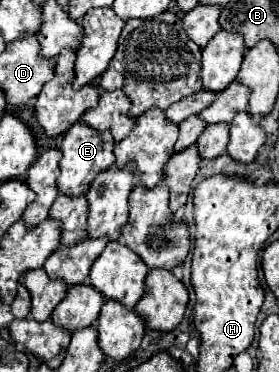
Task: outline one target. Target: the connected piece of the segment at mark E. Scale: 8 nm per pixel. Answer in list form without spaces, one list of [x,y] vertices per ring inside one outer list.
[[[75,122],[75,126],[69,126],[69,130],[63,134],[63,144],[61,144],[61,152],[63,158],[59,162],[61,166],[61,174],[57,178],[57,186],[63,194],[81,194],[87,192],[89,184],[93,182],[93,178],[97,176],[97,172],[109,168],[115,162],[113,156],[113,136],[103,130],[93,130],[91,126],[85,126],[85,122]]]

